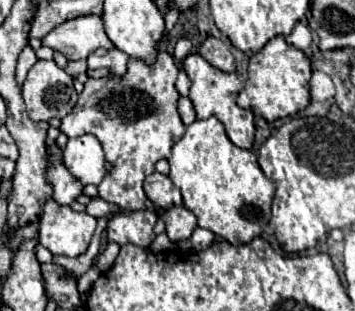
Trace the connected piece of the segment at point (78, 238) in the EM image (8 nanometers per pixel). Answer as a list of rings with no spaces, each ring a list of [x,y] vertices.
[[[53,198],[47,200],[45,208],[43,208],[43,216],[41,216],[41,226],[39,226],[39,244],[49,248],[53,254],[61,254],[61,256],[81,256],[95,232],[97,226],[97,218],[89,216],[87,212],[75,212],[71,210],[71,206],[59,206]]]

